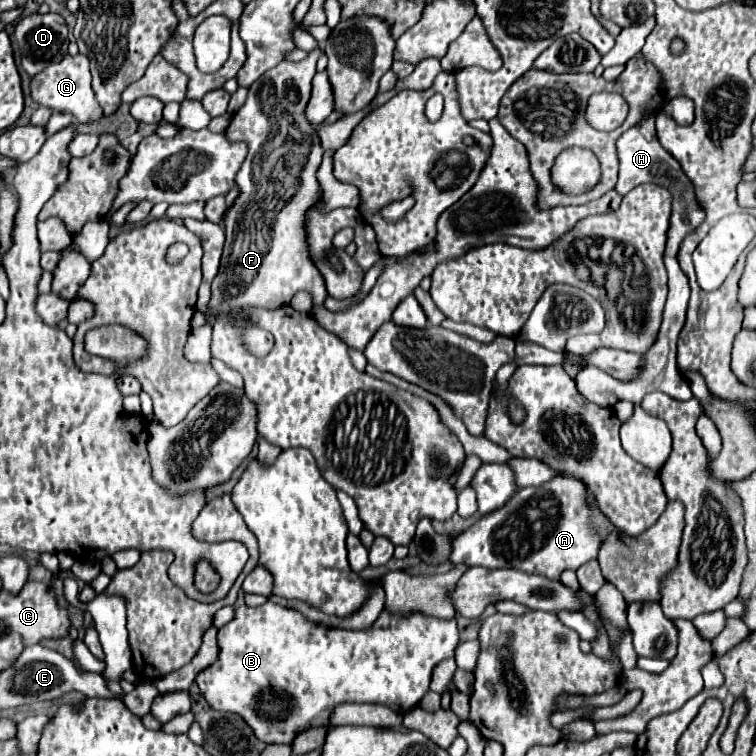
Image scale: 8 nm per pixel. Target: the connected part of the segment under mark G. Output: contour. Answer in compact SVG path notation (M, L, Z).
M84 54L66 56L58 64L52 64L48 68L44 68L40 74L36 74L32 78L32 82L30 82L32 100L42 104L42 106L48 106L52 110L58 110L58 112L70 112L80 124L100 120L102 110L96 102L90 80L92 80L90 78L90 60Z

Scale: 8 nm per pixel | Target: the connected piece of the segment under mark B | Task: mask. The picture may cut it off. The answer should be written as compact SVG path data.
M268 600L258 608L246 604L236 608L234 620L218 630L218 644L218 660L196 676L206 702L214 710L242 716L266 744L292 744L296 734L312 726L328 726L330 708L342 702L384 704L400 714L420 704L428 692L432 668L446 658L454 658L458 628L456 618L440 620L428 614L388 614L388 610L382 610L368 630L328 628L306 620L298 610Z

